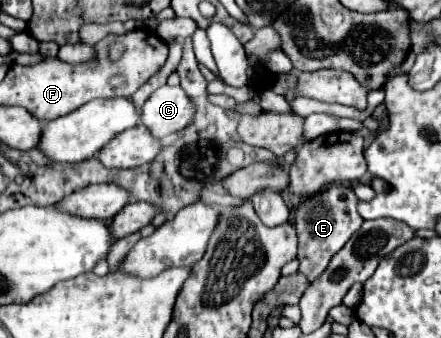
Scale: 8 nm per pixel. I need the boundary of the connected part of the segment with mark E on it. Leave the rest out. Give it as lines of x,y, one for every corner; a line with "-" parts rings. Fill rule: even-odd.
334,183
324,191
304,199
296,207
296,233
298,233
298,261
300,271
314,281
320,271
328,265
330,257
344,247
344,243
352,237
352,233
362,225
362,217
358,213
358,197
350,185

